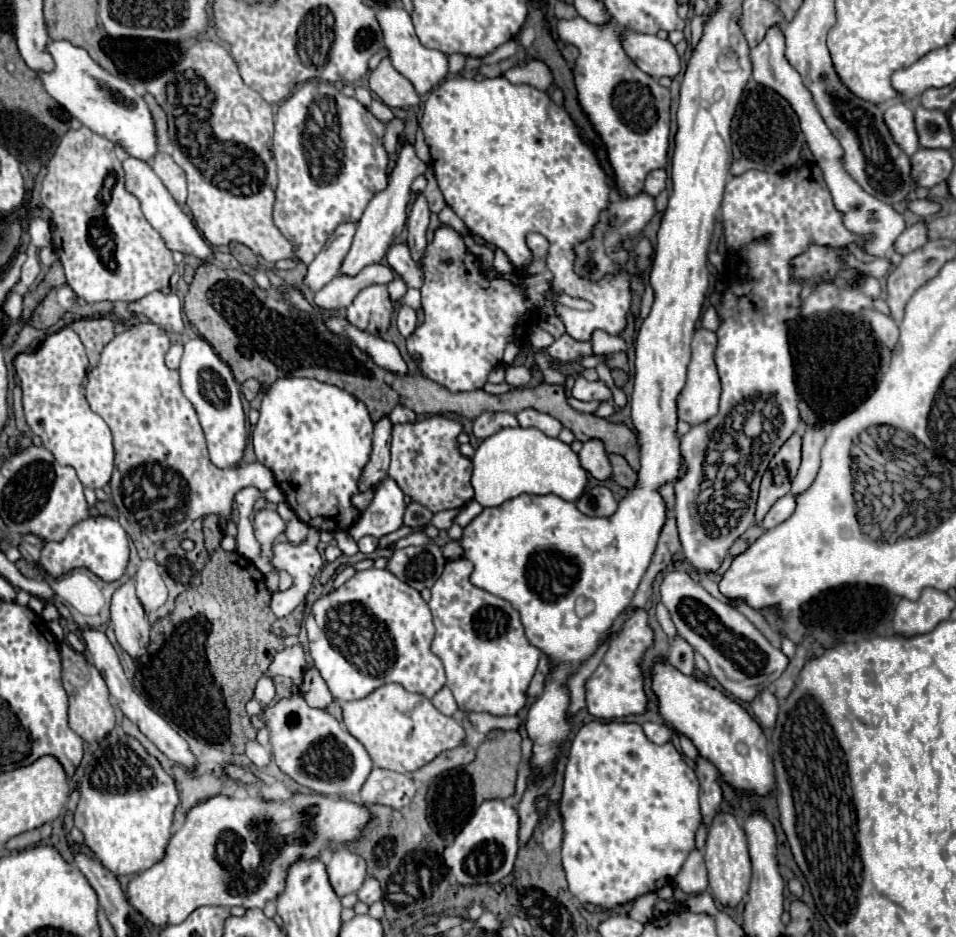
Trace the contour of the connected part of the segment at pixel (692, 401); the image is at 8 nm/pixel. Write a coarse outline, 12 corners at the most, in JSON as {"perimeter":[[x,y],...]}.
{"perimeter":[[693,335],[679,419],[699,425],[717,415],[721,381],[717,335]]}

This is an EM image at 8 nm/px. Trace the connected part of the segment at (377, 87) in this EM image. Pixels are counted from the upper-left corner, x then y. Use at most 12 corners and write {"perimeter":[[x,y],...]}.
{"perimeter":[[389,59],[371,71],[369,89],[391,109],[421,103]]}

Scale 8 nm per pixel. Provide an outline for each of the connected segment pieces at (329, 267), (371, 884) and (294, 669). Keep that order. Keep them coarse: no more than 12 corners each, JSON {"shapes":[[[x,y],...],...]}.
{"shapes":[[[341,223],[309,265],[305,283],[319,291],[339,275],[357,223]],[[375,877],[363,883],[357,897],[371,905],[383,897]],[[303,645],[279,651],[267,675],[301,681],[305,661]]]}

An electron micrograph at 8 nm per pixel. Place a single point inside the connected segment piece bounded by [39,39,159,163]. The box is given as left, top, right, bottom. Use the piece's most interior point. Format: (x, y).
(109, 105)

